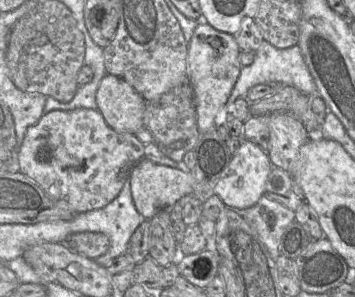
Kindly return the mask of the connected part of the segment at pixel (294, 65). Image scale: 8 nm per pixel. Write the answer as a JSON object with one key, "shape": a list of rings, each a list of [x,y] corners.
{"shape":[[[263,39],[259,49],[256,51],[253,62],[240,70],[239,77],[226,104],[229,114],[235,115],[235,100],[239,97],[245,97],[247,92],[257,84],[290,85],[309,96],[320,96],[298,44],[289,48],[279,49]]]}

